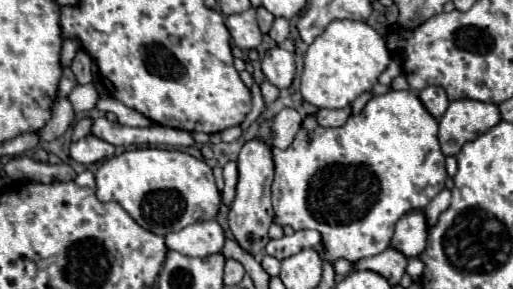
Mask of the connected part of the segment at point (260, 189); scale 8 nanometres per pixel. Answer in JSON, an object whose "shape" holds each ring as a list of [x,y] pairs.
{"shape":[[[249,140],[241,148],[237,168],[239,168],[239,182],[237,182],[235,200],[229,208],[229,228],[231,228],[237,244],[245,252],[249,252],[251,256],[259,256],[261,252],[265,252],[265,246],[271,240],[267,236],[267,230],[273,222],[273,208],[271,208],[273,156],[271,156],[269,144],[263,140]]]}

